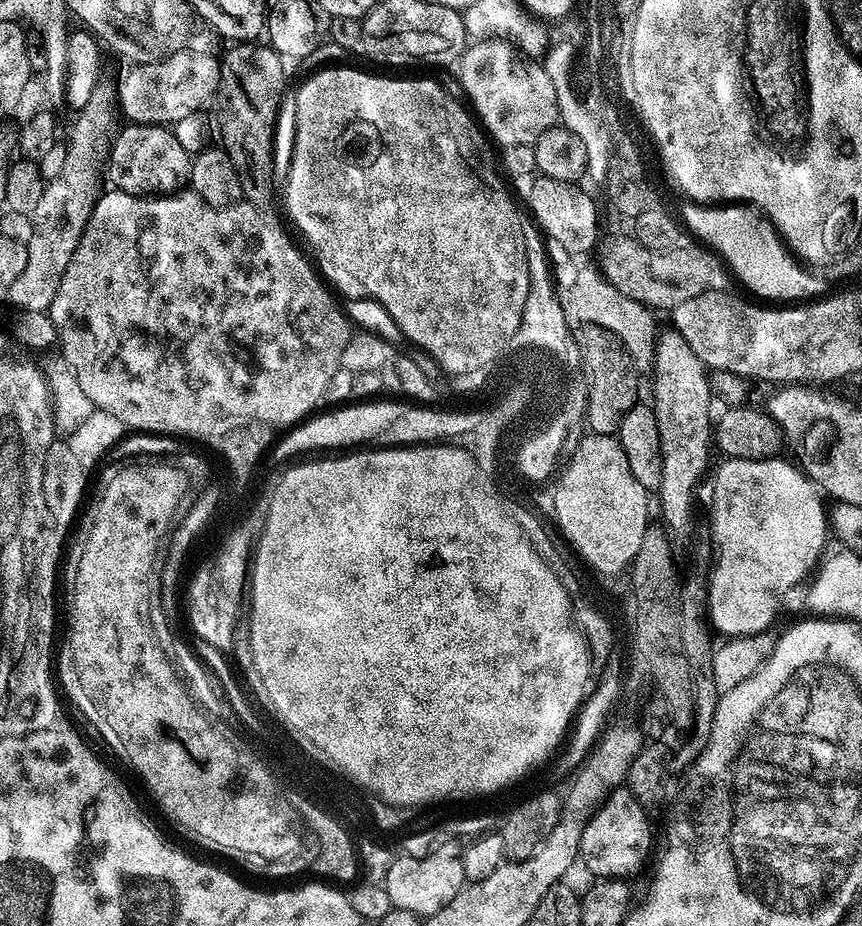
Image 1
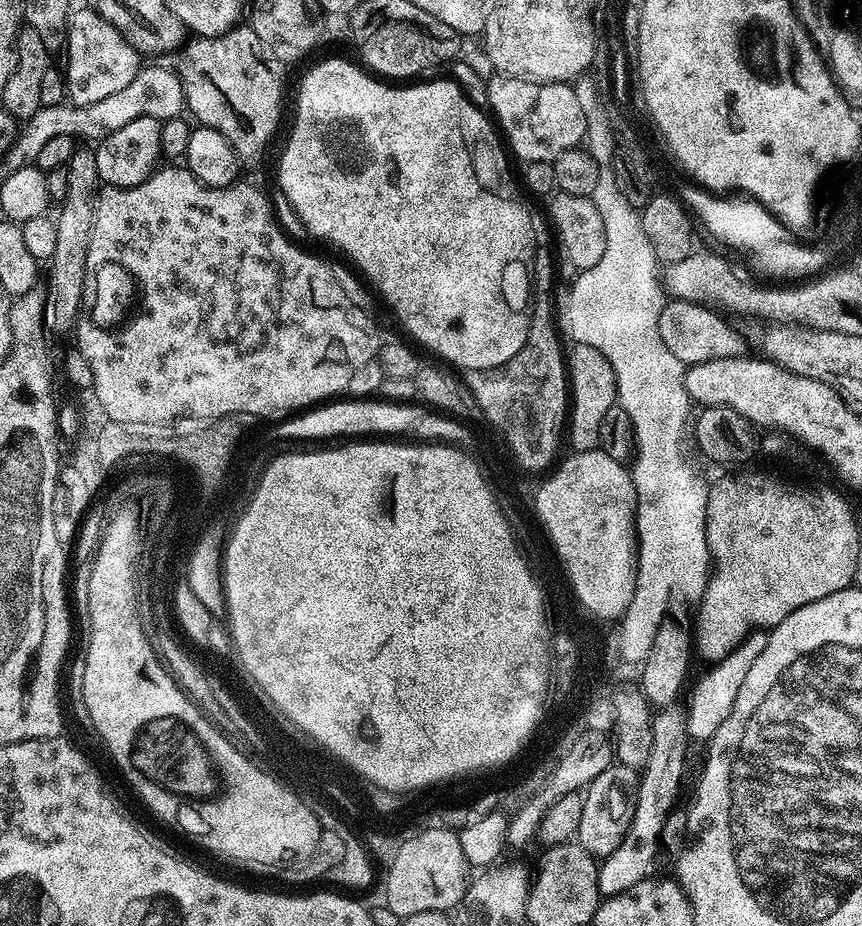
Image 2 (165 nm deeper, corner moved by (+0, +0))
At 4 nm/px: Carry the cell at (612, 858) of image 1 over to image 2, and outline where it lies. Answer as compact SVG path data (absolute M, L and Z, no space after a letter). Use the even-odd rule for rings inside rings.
M614 762L594 782L590 782L583 793L582 822L578 822L575 839L592 856L605 858L613 854L619 843L626 838L634 818L636 789L638 785L637 769Z

